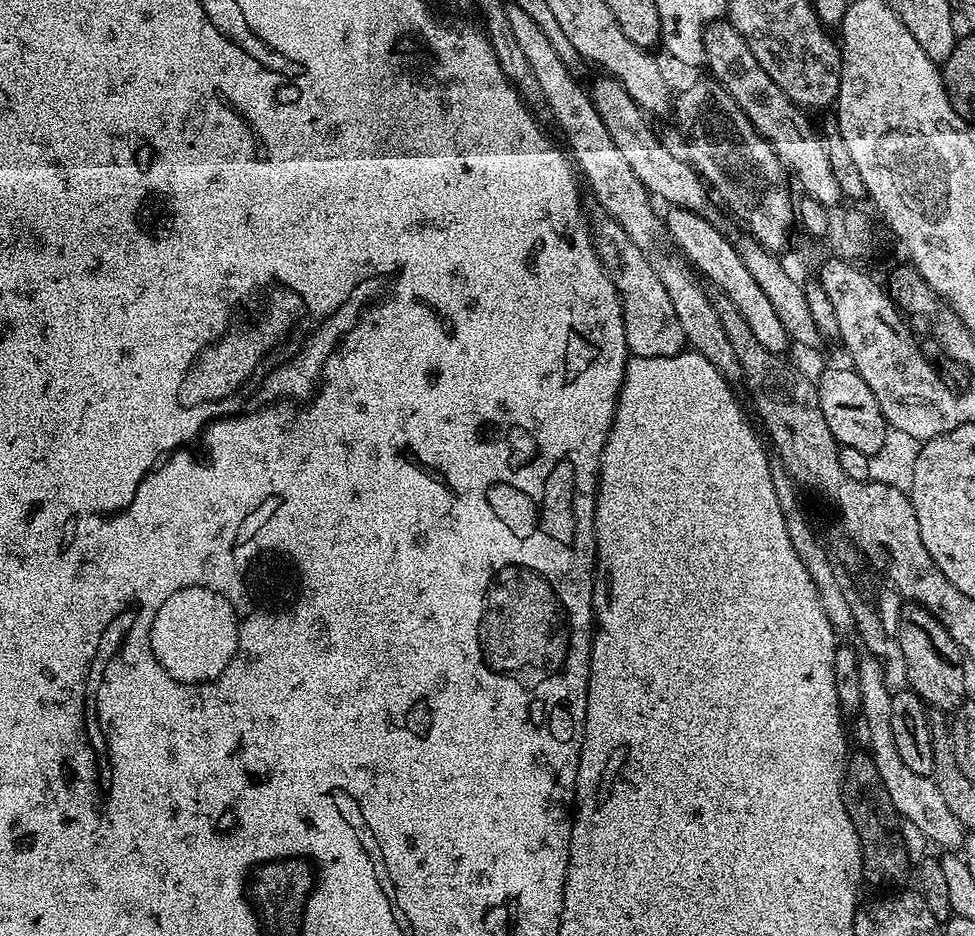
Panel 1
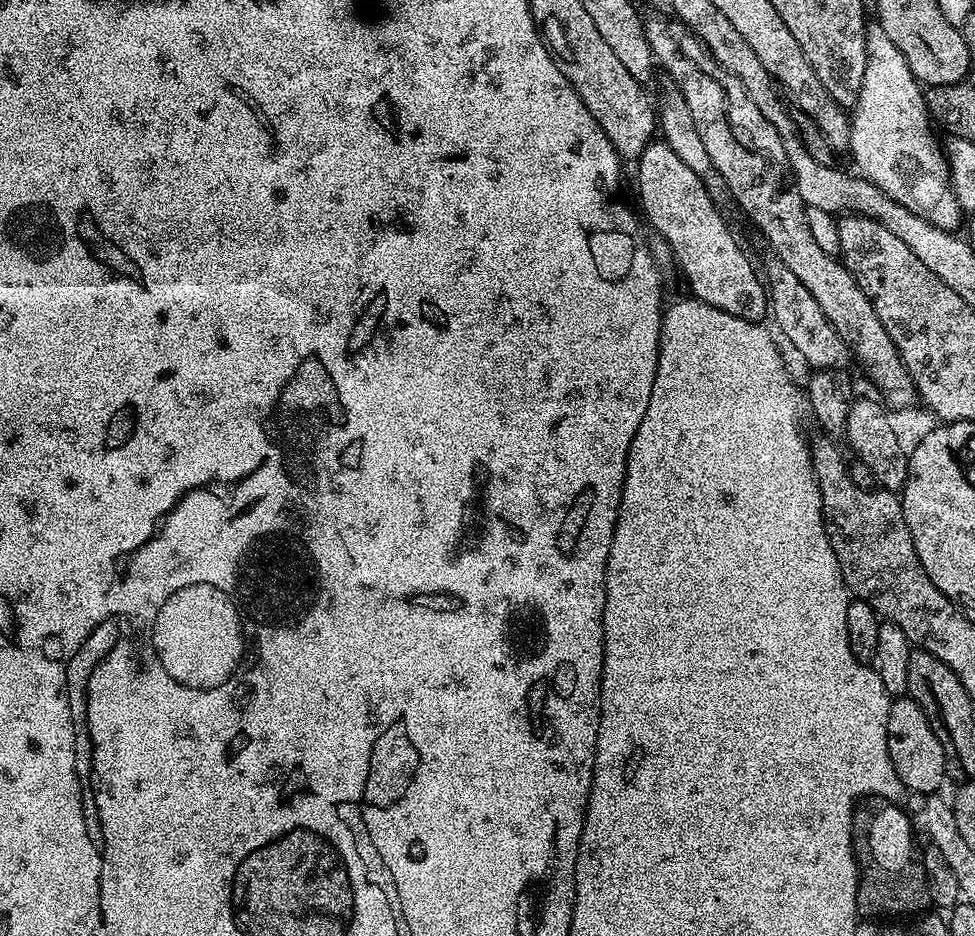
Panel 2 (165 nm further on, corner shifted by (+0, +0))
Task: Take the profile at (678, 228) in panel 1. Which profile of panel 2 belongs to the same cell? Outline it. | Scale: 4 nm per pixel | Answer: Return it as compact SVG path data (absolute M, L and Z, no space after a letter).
M650 142L640 155L636 168L636 192L640 195L639 211L644 211L643 219L656 227L655 235L659 239L668 243L668 250L671 259L676 260L680 267L680 272L684 275L684 280L688 283L688 288L695 299L706 302L718 310L726 310L726 314L734 314L738 318L746 318L757 322L763 321L770 312L770 301L766 291L765 281L761 273L756 273L754 265L748 261L746 253L740 249L740 244L736 241L734 233L728 229L728 224L724 221L721 209L715 200L710 198L704 181L690 166L686 166L674 150L663 142Z

